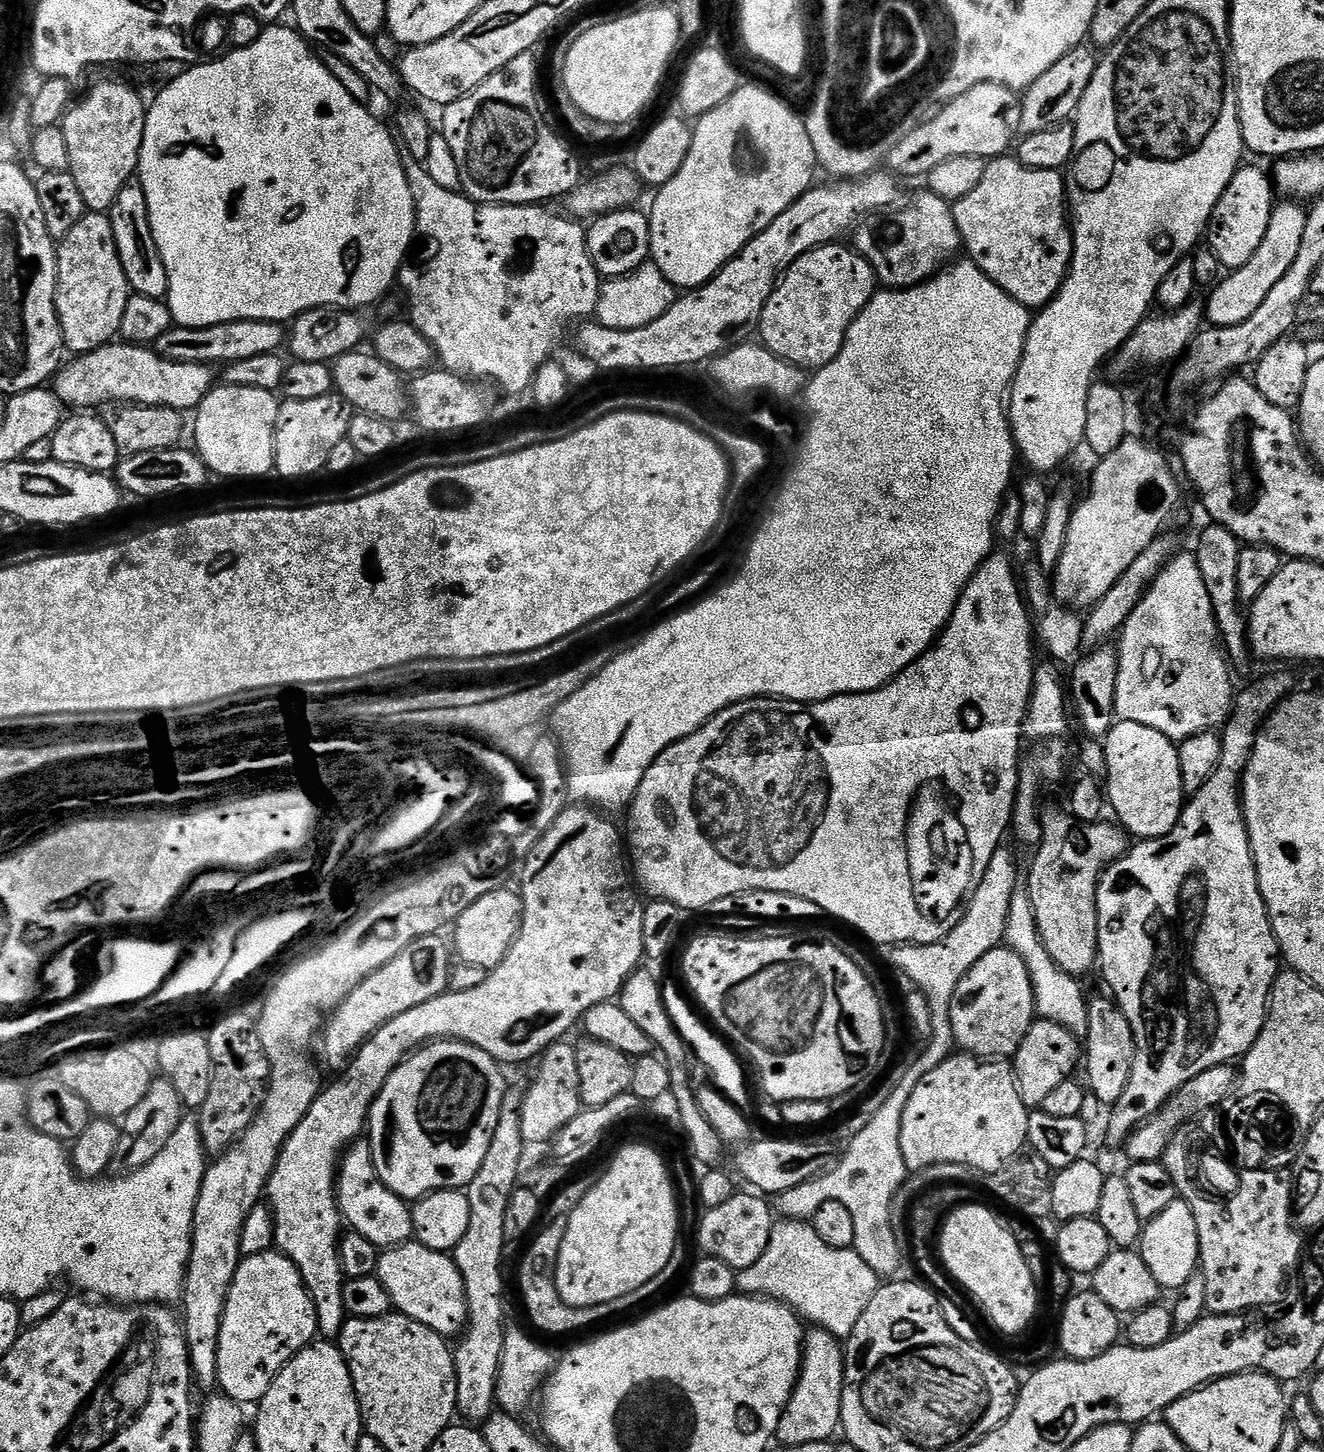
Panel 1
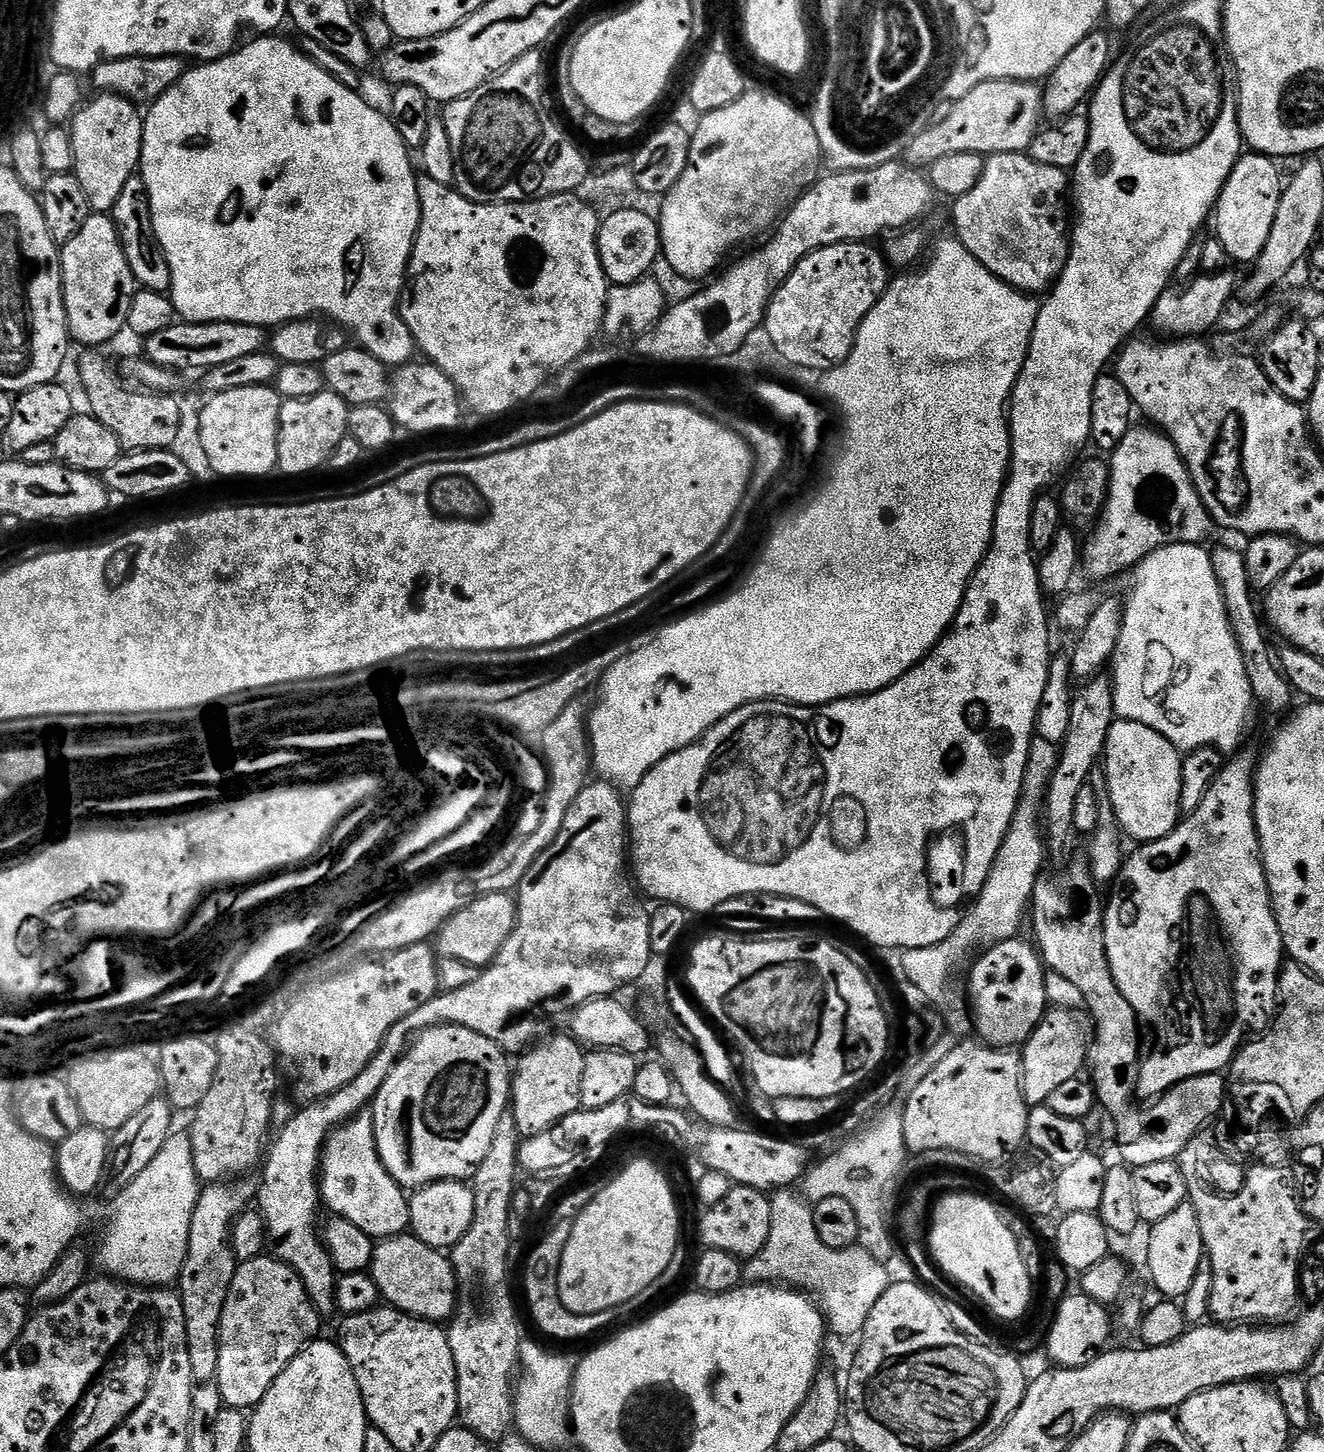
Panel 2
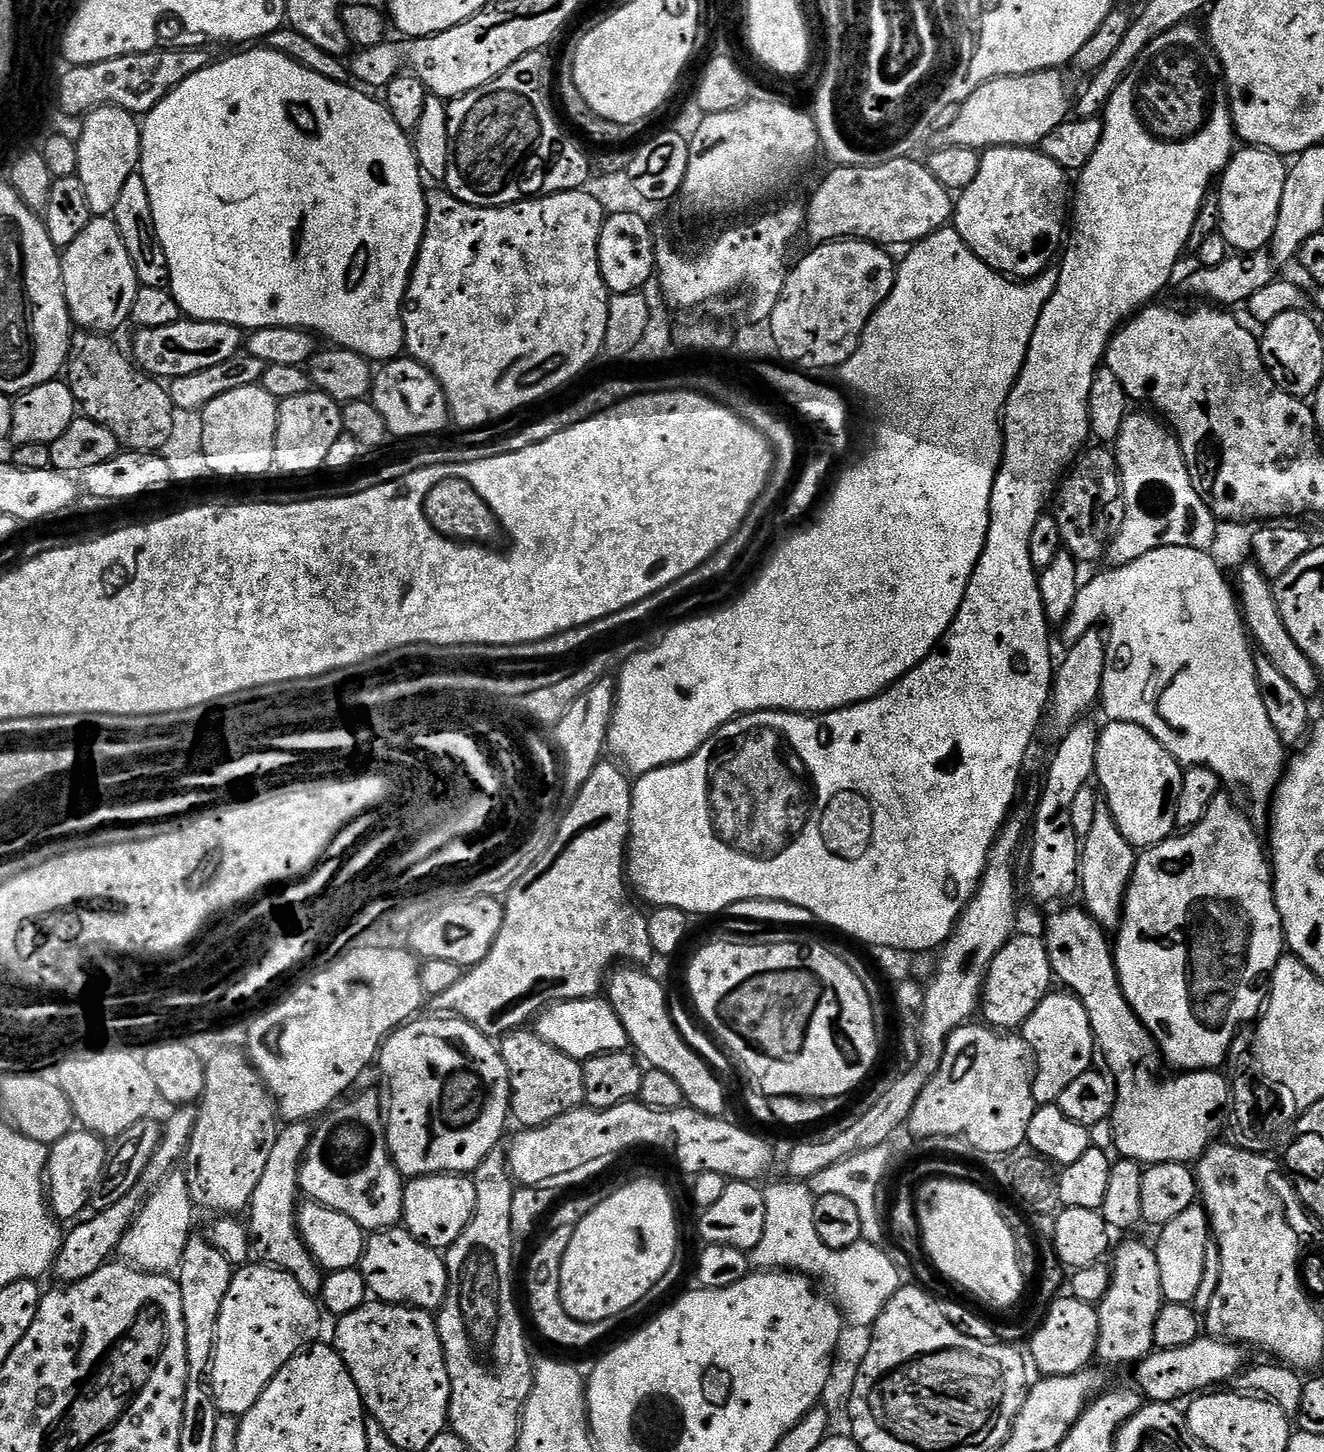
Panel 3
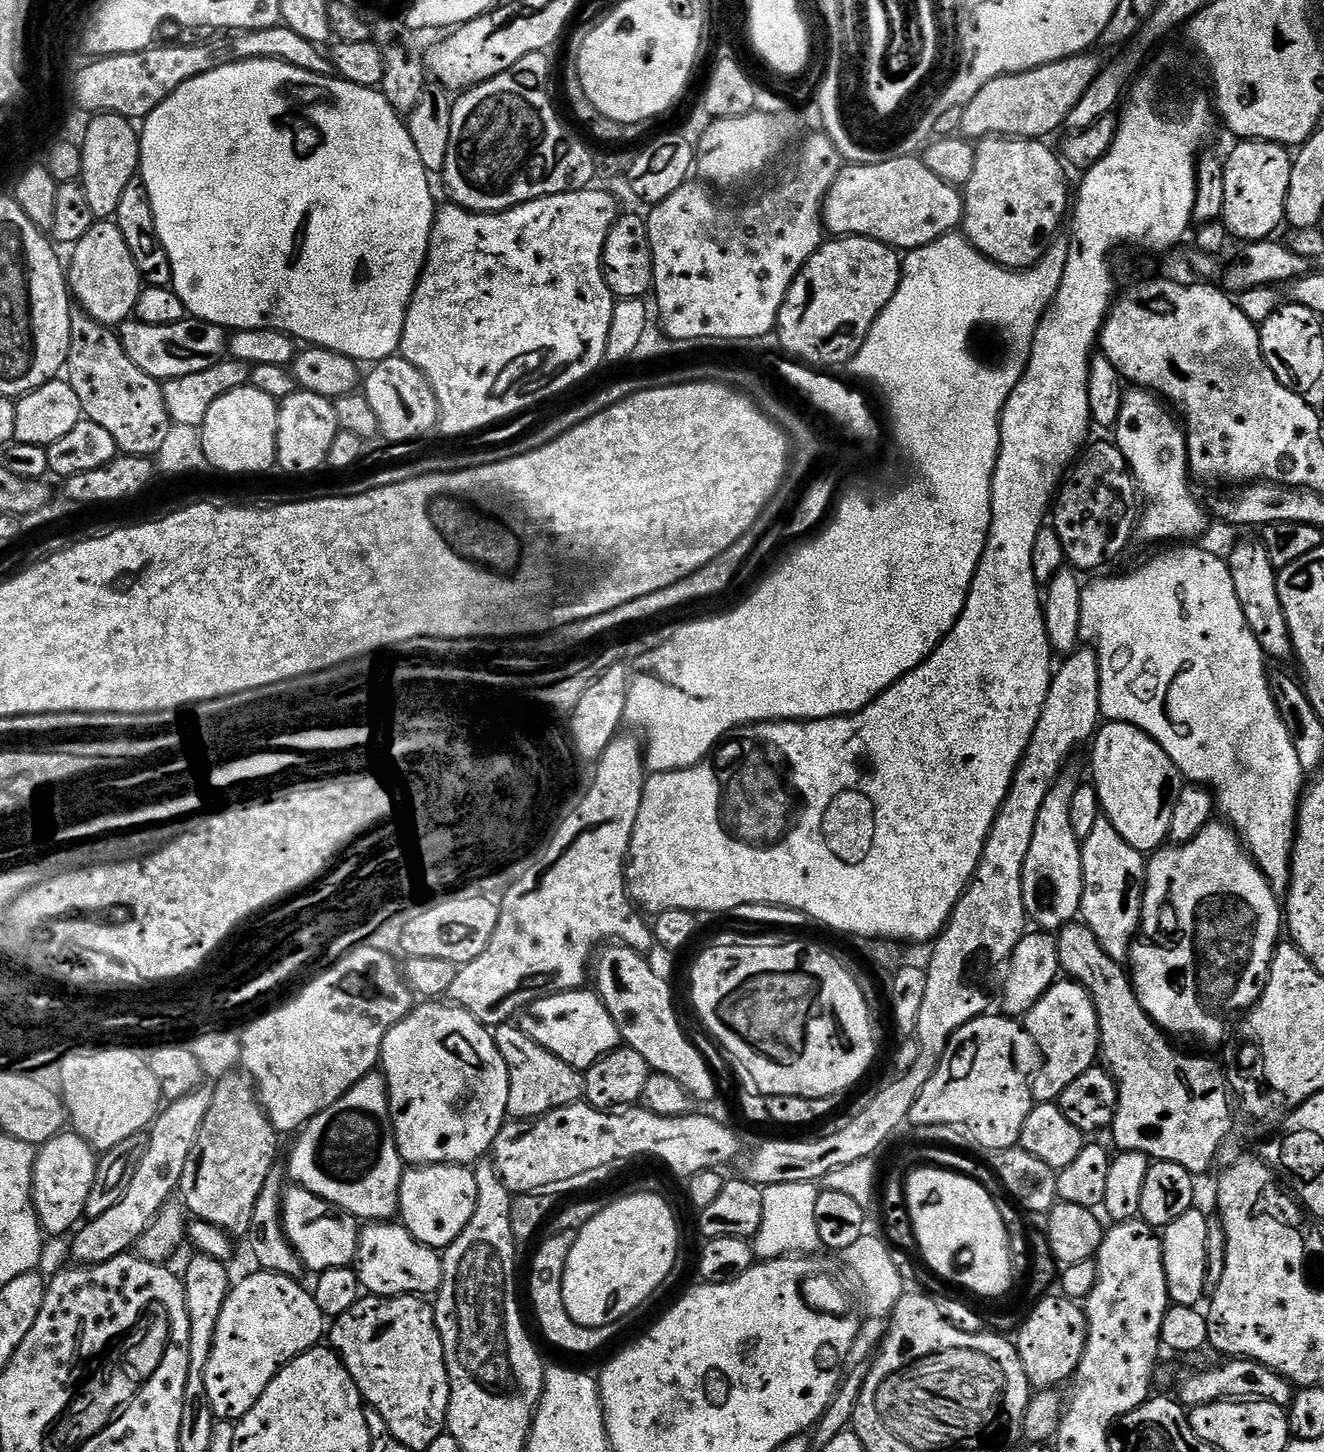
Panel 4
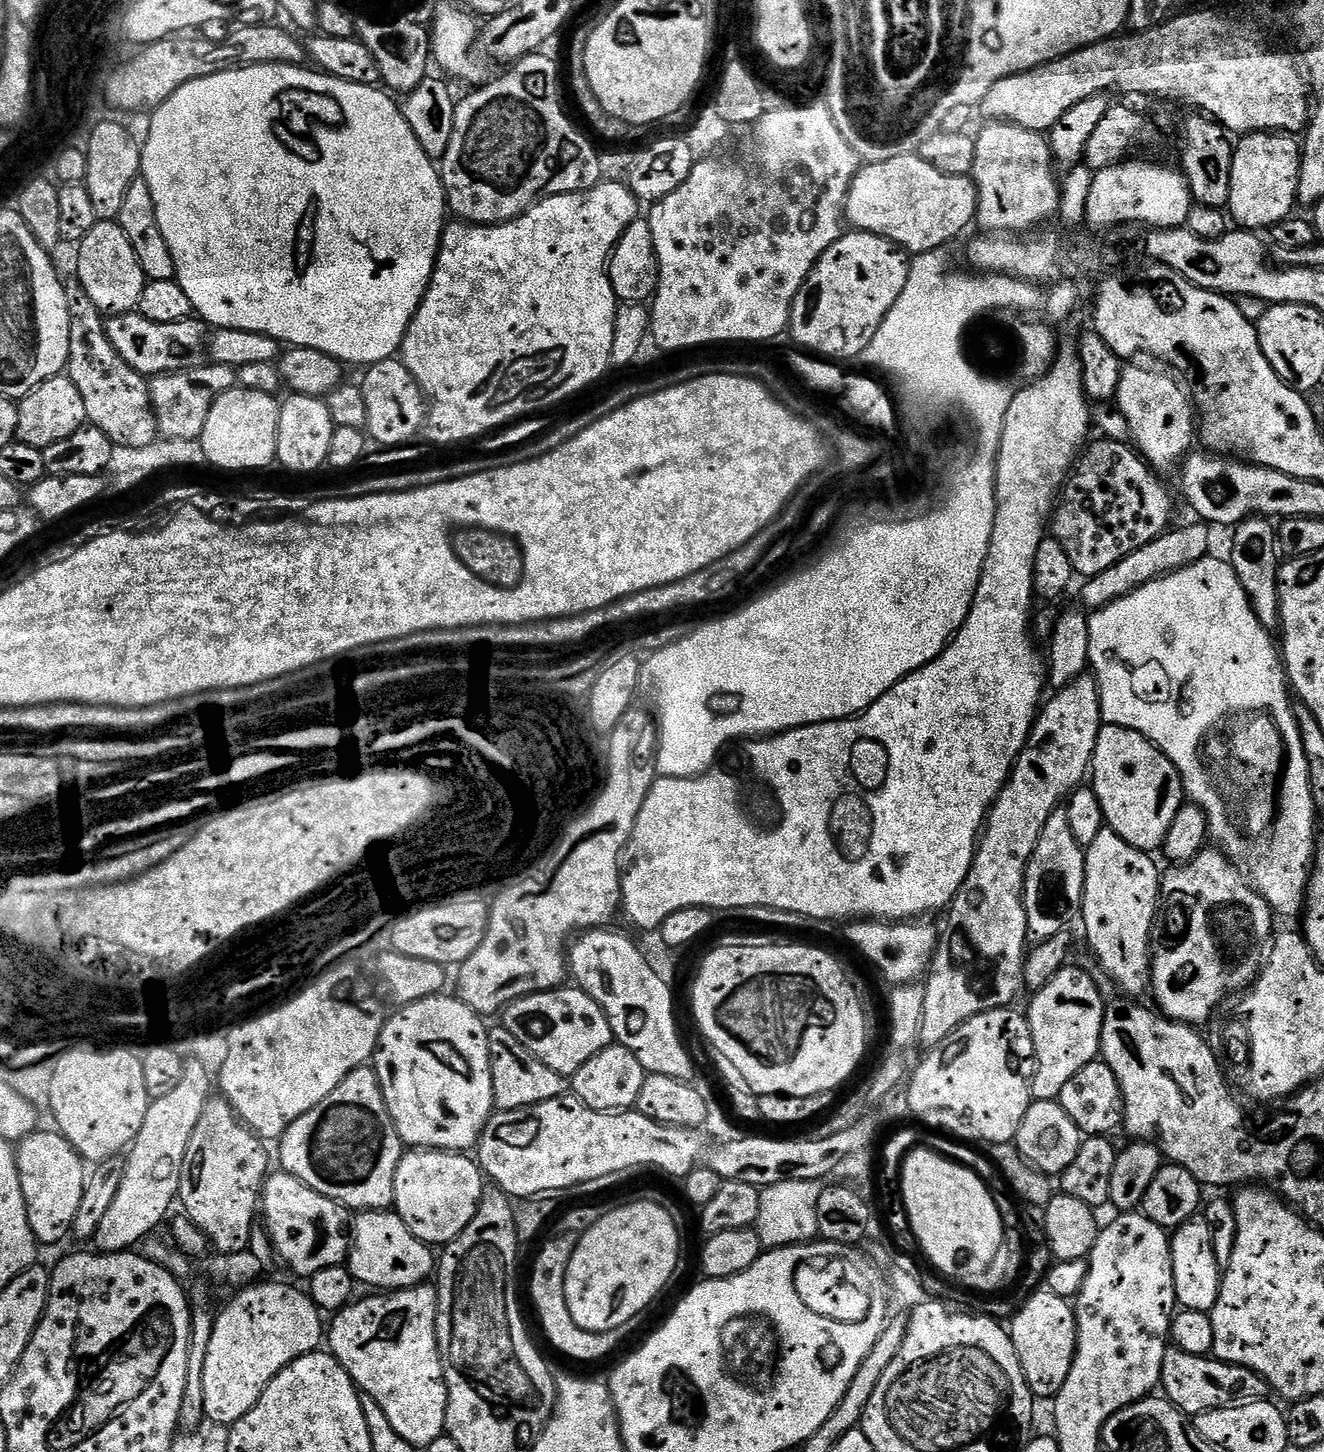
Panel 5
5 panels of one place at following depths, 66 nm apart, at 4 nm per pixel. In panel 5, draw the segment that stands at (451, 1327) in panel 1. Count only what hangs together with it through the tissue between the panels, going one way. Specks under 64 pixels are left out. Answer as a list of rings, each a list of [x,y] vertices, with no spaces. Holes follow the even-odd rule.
[[[394,1210],[361,1211],[357,1216],[360,1217],[357,1220],[355,1217],[350,1224],[350,1247],[346,1261],[346,1267],[352,1273],[352,1279],[356,1281],[357,1285],[369,1284],[372,1290],[403,1290],[425,1283],[433,1275],[438,1264],[433,1249],[429,1245],[423,1244]]]

